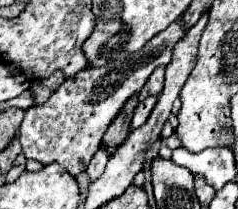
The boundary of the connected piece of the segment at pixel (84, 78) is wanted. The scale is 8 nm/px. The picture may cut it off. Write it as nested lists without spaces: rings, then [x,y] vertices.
[[[179,18],[129,58],[109,62],[101,68],[89,66],[73,78],[67,78],[45,104],[29,108],[21,122],[21,144],[25,158],[37,160],[43,166],[57,162],[73,178],[81,174],[85,166],[89,166],[93,154],[99,150],[101,138],[113,118],[117,118],[121,112],[121,106],[145,86],[147,78],[157,66],[167,66],[171,62],[173,46],[185,36],[185,30],[183,20]]]

